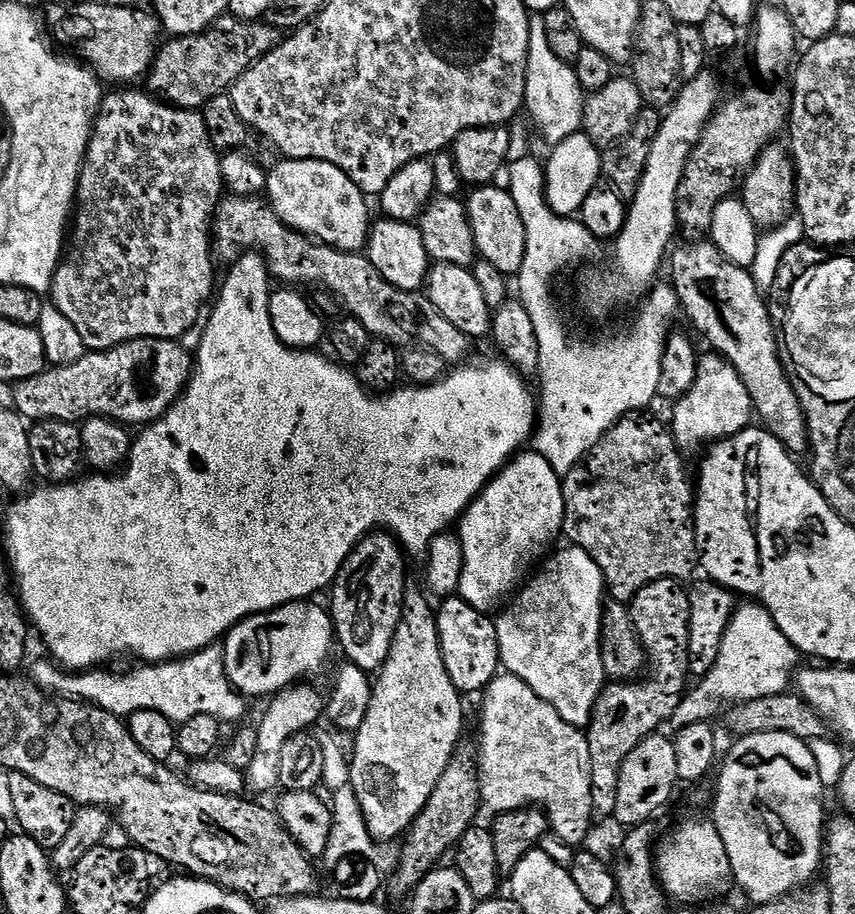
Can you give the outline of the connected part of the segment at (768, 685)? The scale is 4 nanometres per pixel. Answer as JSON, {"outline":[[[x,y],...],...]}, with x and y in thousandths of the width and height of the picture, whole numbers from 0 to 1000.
{"outline":[[[892,663],[883,664],[876,670],[862,668],[857,674],[844,698],[840,724],[835,724],[832,733],[815,747],[819,749],[811,757],[808,754],[796,766],[784,789],[787,798],[794,799],[808,792],[832,789],[832,783],[848,774],[847,766],[864,768],[905,761],[923,752],[922,739],[933,721],[931,709],[908,683],[902,670]]]}

